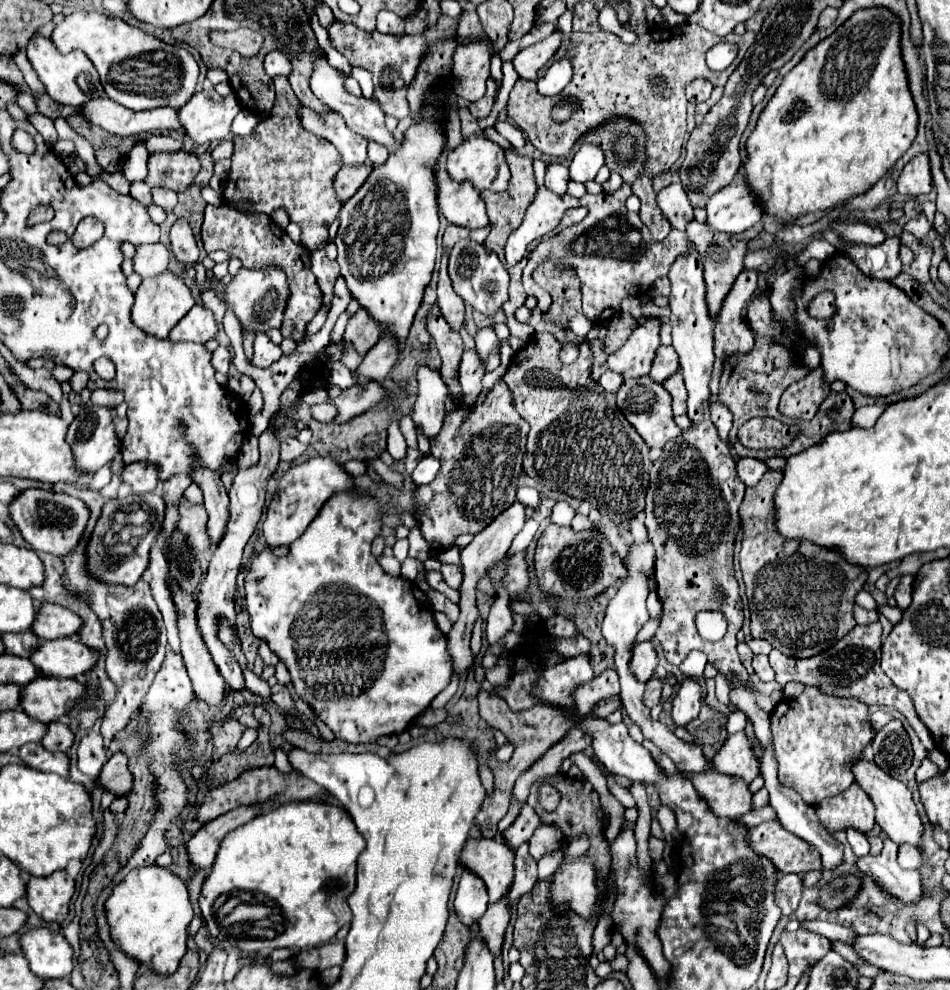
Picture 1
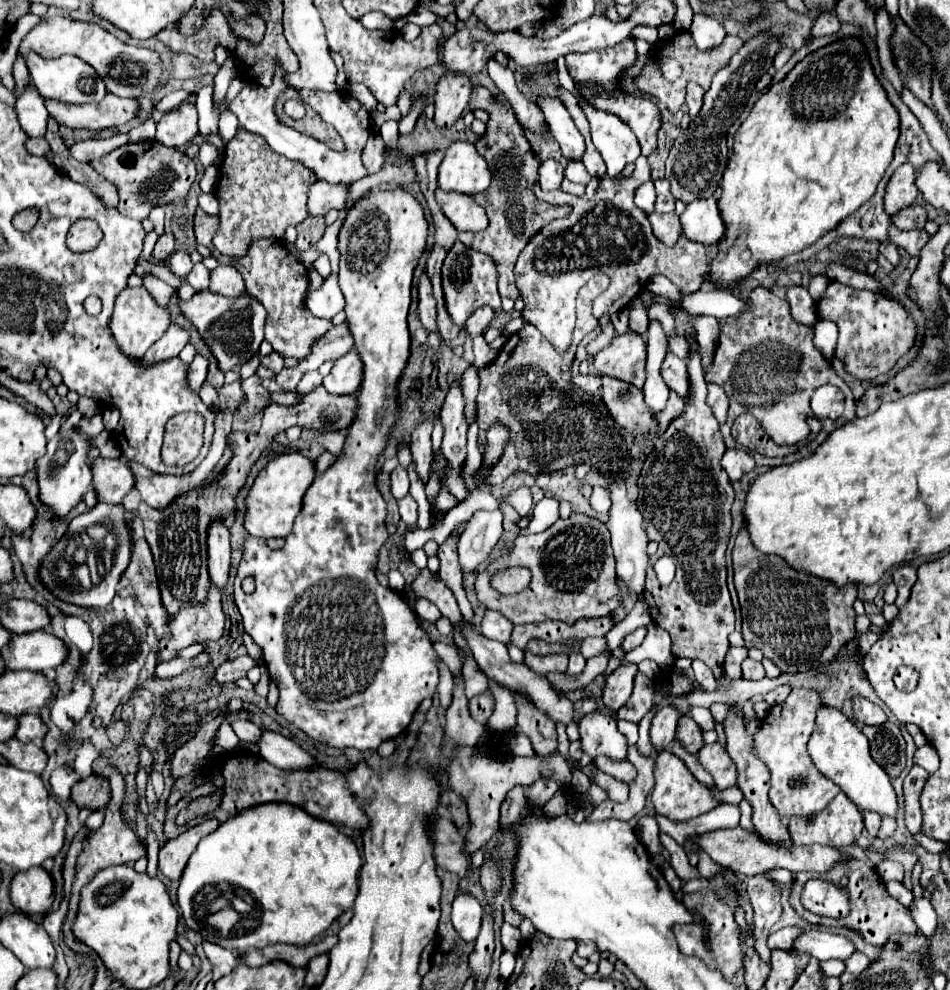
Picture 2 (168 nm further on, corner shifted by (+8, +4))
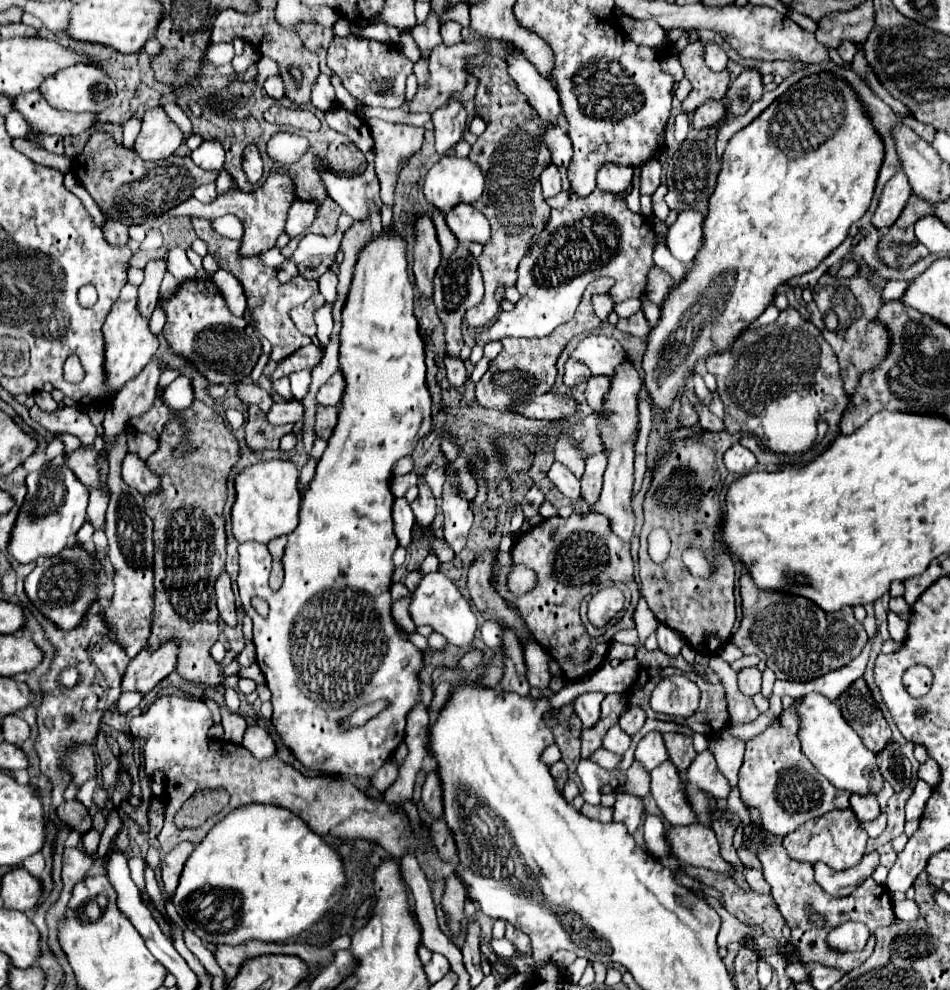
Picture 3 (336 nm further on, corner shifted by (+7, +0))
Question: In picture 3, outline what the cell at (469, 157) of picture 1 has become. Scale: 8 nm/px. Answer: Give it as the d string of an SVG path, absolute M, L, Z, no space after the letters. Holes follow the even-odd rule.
M443 156L429 172L423 184L425 200L447 214L461 202L475 202L481 198L485 178L469 158Z

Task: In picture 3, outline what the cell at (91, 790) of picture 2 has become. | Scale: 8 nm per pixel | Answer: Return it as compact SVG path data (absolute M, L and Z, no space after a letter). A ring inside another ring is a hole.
M71 800L71 802L63 802L59 808L57 808L57 818L69 826L71 830L77 830L79 834L85 834L87 830L91 830L91 816L87 812L87 808L77 802L77 800Z

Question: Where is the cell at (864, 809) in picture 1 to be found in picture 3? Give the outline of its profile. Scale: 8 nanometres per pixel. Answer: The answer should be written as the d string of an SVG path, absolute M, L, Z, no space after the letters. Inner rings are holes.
M851 808L845 810L833 810L827 812L825 816L813 818L801 828L793 830L789 836L783 838L783 848L787 854L797 860L797 862L825 862L833 870L847 870L853 864L859 864L863 854L865 854L865 844L867 844L867 832L859 826L857 818L853 816Z

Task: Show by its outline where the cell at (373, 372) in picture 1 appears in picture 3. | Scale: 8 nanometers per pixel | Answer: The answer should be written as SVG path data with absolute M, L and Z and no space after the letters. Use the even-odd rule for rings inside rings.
M335 372L317 392L317 402L321 406L337 406L341 402L341 396L343 396L343 378L341 378L341 372Z

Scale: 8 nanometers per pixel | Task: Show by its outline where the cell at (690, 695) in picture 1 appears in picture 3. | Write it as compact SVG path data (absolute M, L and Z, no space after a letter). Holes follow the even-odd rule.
M649 732L635 750L635 760L641 762L641 766L651 772L655 766L659 766L661 762L667 760L667 752L665 752L665 744L663 744L663 736L659 732Z

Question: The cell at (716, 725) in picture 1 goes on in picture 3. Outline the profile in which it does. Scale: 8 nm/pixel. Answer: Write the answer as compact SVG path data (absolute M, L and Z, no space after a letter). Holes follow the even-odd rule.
M663 734L663 740L665 740L667 752L669 752L669 760L675 764L675 768L679 770L679 774L685 776L689 764L697 756L697 752L693 750L691 736L683 736L683 734Z

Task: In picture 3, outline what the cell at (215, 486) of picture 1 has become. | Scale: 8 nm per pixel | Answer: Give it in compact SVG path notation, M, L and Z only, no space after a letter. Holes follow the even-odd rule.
M227 572L217 580L217 606L219 606L219 616L225 620L225 624L235 628L237 626L237 608L235 608L231 580L229 580Z

